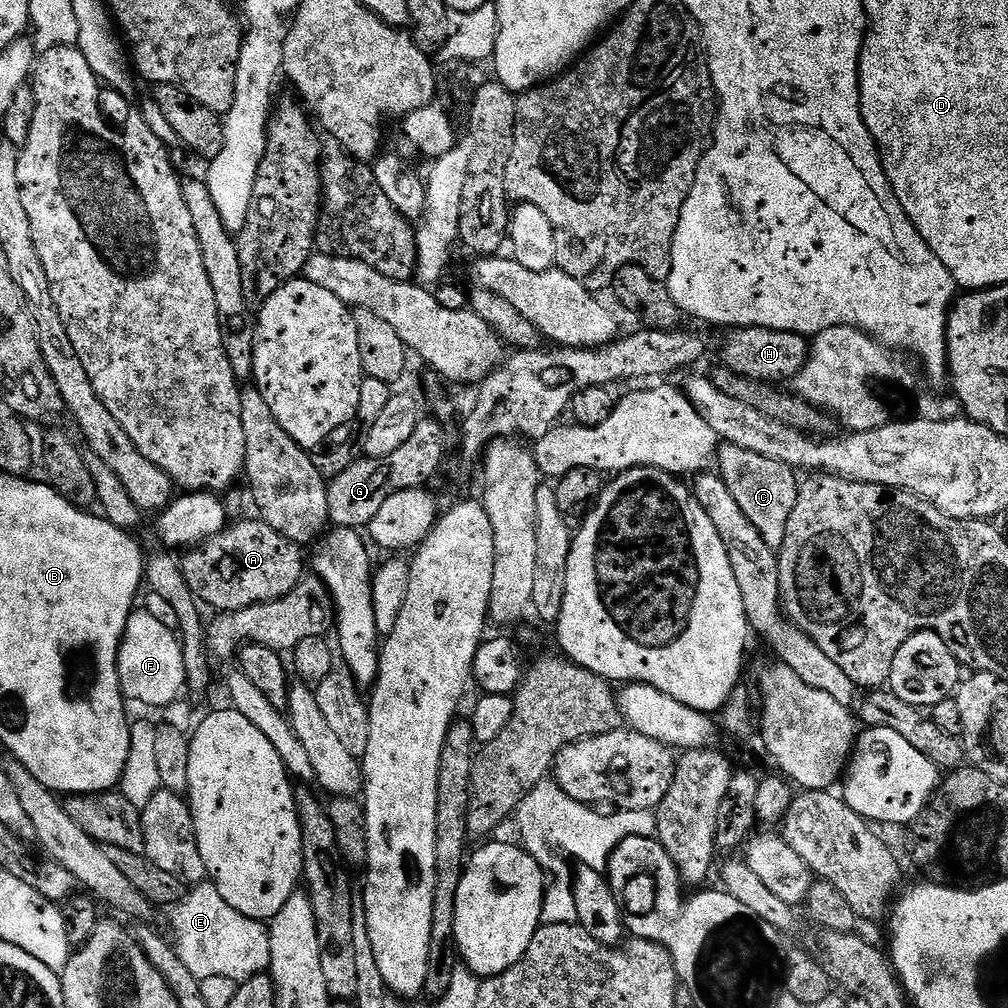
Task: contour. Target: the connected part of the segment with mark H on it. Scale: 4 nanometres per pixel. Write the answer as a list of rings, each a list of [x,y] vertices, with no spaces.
[[[736,326],[724,340],[724,349],[720,356],[723,367],[729,368],[742,378],[754,378],[758,382],[776,384],[790,382],[806,366],[810,340],[797,332],[774,330],[773,328],[758,328],[755,326]]]

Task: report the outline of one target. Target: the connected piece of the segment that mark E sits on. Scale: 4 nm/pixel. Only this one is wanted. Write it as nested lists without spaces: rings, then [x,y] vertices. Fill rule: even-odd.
[[[210,882],[195,885],[179,904],[171,905],[170,912],[171,939],[176,953],[182,962],[186,962],[186,970],[190,970],[194,978],[201,981],[222,974],[222,978],[234,978],[239,982],[269,971],[268,924],[238,914],[238,910],[234,910]]]

